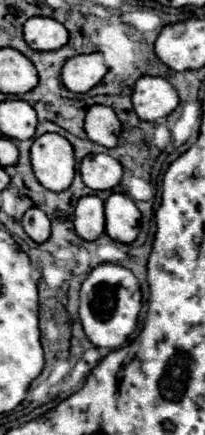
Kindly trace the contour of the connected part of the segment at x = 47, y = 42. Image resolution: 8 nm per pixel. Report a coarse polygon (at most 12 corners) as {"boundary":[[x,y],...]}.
{"boundary":[[54,18],[26,20],[24,40],[32,50],[58,50],[68,32]]}

